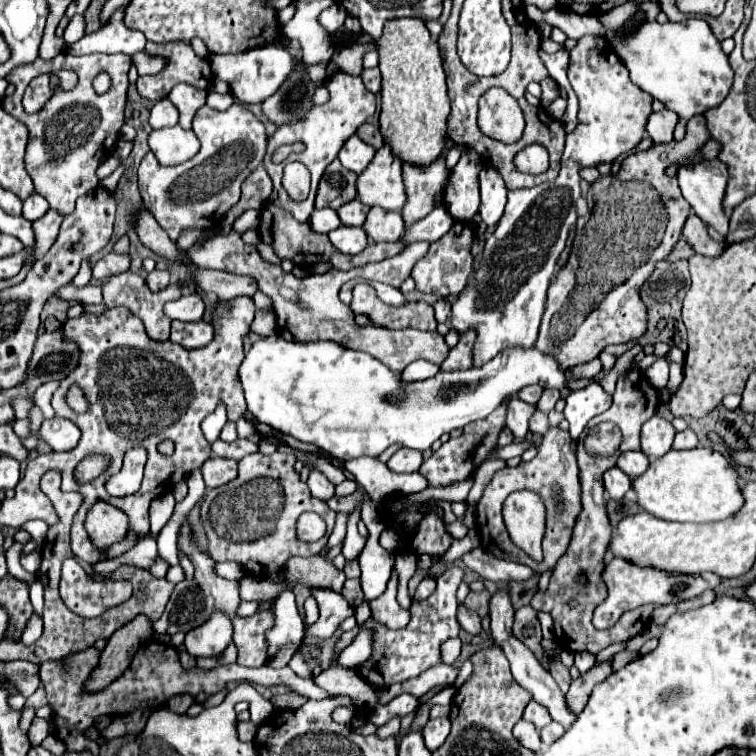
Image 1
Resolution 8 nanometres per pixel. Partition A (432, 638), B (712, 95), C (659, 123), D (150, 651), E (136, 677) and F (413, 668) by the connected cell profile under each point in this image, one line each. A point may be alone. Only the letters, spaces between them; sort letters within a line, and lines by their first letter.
A F
B
C
D E

